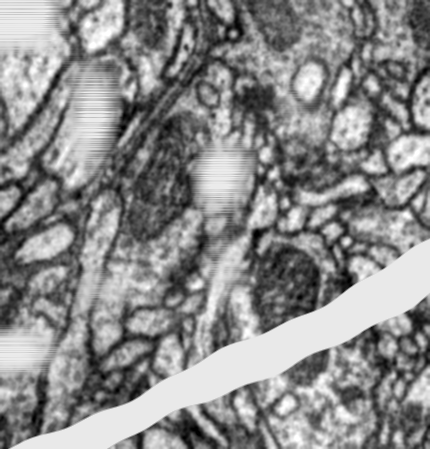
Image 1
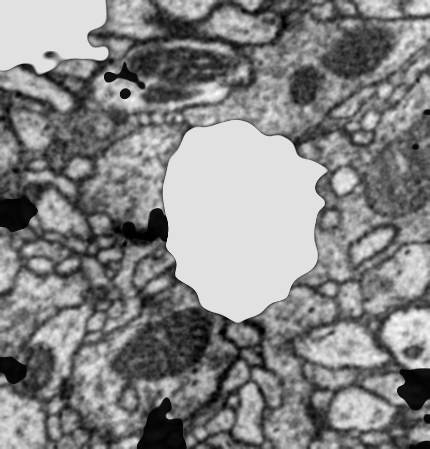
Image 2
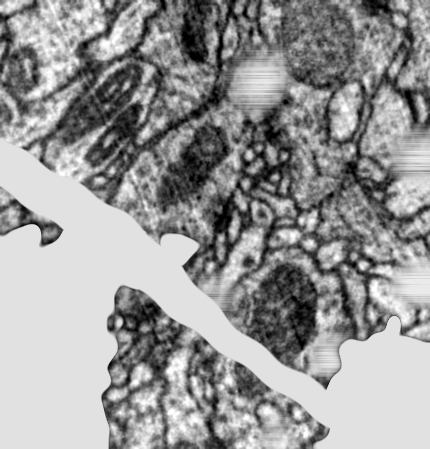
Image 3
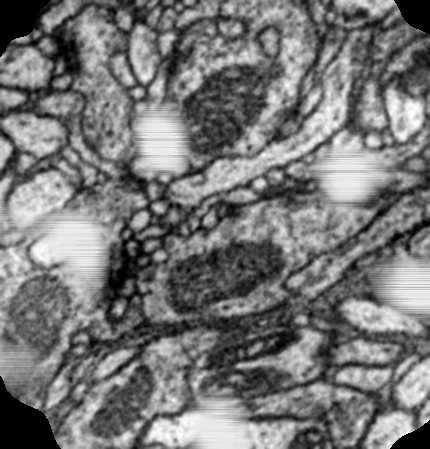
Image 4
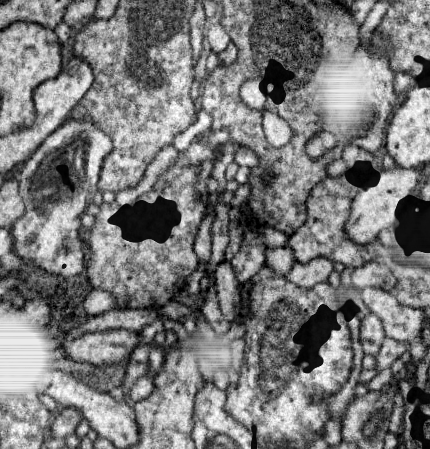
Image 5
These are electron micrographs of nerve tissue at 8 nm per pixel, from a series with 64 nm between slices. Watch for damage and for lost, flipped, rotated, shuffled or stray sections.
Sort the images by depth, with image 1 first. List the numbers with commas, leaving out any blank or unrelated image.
1, 4, 3, 2, 5

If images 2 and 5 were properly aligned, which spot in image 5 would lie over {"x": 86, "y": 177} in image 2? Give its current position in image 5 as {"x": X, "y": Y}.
{"x": 101, "y": 302}

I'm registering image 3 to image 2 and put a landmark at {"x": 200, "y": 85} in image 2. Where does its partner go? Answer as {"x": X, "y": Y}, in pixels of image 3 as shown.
{"x": 119, "y": 115}

